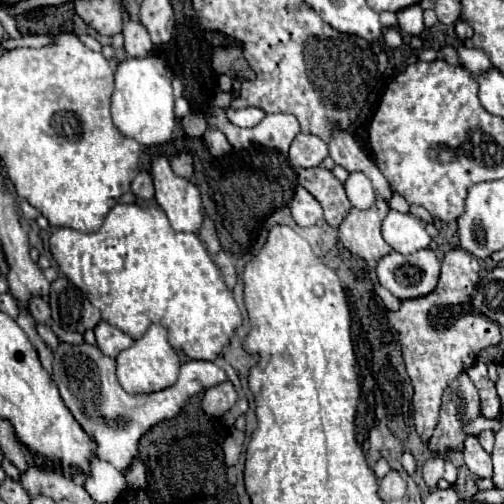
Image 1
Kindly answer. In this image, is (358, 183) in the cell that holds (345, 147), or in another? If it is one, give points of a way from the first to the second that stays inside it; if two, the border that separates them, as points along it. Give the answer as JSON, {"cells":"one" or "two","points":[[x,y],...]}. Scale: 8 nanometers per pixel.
{"cells":"two","points":[[350,173],[362,172],[365,174],[373,183],[379,198]]}

